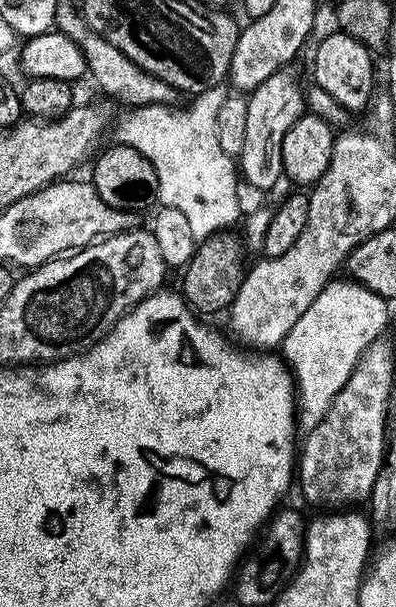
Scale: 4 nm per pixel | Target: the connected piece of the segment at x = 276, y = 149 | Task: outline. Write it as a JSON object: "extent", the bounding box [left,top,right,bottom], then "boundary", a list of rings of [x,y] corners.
{"extent":[240,67,306,190],"boundary":[[[293,67],[281,68],[272,78],[260,82],[256,90],[248,96],[248,122],[246,123],[244,150],[240,157],[240,176],[243,181],[263,190],[279,179],[283,179],[282,143],[284,134],[292,130],[292,126],[306,109],[306,93],[303,85],[298,85],[298,76]]]}

